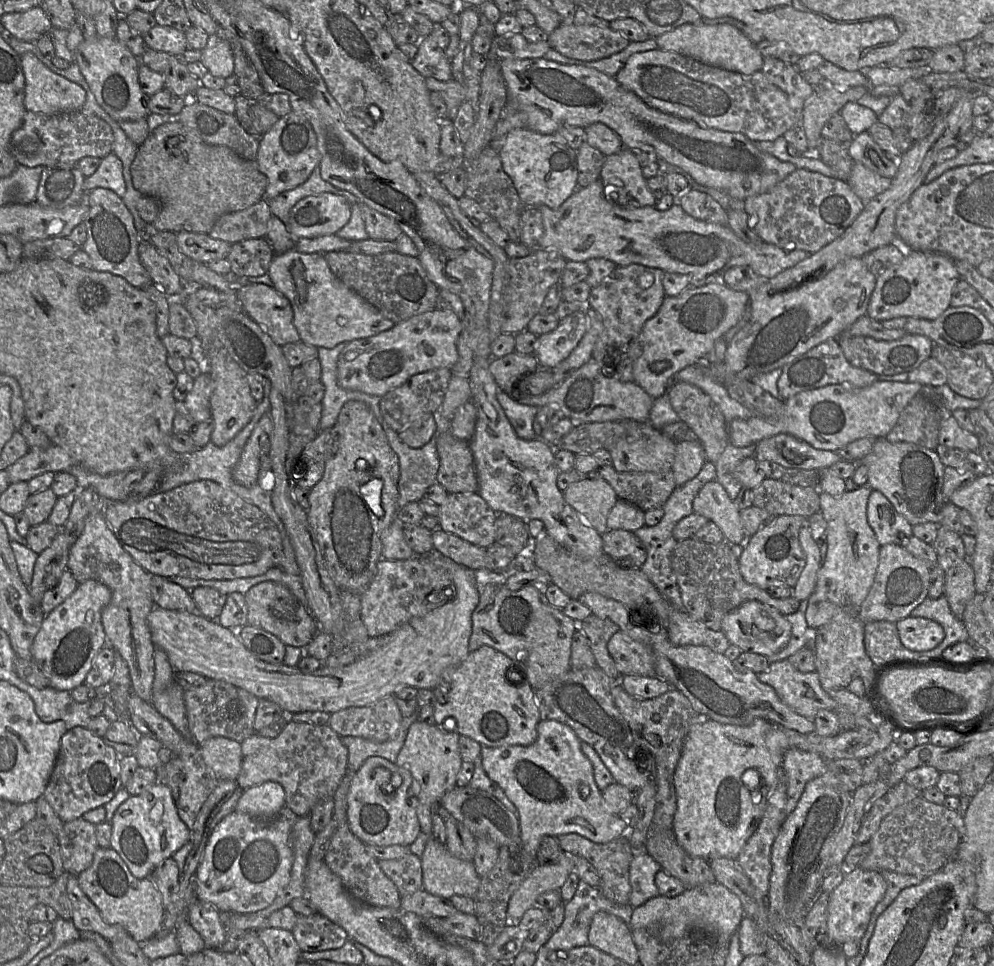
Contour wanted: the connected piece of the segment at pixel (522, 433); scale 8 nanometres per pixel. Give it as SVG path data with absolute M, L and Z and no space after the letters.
M500 389L497 399L518 437L525 440L539 438L534 431L533 423L540 407L523 404Z

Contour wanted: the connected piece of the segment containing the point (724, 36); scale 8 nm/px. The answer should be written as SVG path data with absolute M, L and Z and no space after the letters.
M683 24L654 38L659 49L674 51L707 65L752 74L762 69L764 57L738 28L729 24Z

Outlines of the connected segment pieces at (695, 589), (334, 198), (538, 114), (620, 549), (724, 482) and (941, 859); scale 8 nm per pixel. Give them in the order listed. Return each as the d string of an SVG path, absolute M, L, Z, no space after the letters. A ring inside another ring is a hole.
M693 539L678 541L671 556L671 567L684 610L692 619L713 631L721 630L721 621L726 613L747 601L769 605L784 616L796 613L800 607L800 601L797 599L775 599L765 590L748 584L740 573L738 557L731 551L727 542L707 544Z
M322 193L305 197L292 207L289 229L295 239L336 235L350 217L351 204L344 196Z
M543 57L500 59L500 66L507 86L508 102L501 119L496 124L494 139L490 144L494 141L500 143L503 137L514 129L525 128L548 135L555 134L563 126L585 128L593 123L602 123L620 137L624 147L652 152L658 159L680 168L697 184L724 191L742 201L767 192L797 169L794 164L783 162L760 150L754 141L742 133L702 127L692 120L682 119L649 107L635 93L624 89L614 77L593 68L565 65Z
M608 529L602 536L603 551L616 566L641 569L646 551L634 532Z
M728 443L718 460L714 463L716 469L715 480L723 486L732 501L737 497L742 487L733 477L733 470L743 459L754 457L754 454L755 445L736 447Z
M923 796L899 806L881 822L871 837L870 852L860 863L864 870L883 870L905 875L930 876L954 859L965 834L964 816L945 805L927 801Z

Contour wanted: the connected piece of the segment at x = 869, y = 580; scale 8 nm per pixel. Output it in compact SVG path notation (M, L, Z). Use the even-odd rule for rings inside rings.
M865 485L854 491L845 491L837 497L820 492L819 512L827 523L827 529L825 542L820 545L821 563L815 589L807 599L805 610L805 619L811 628L819 629L840 612L857 615L874 582L881 545L866 516L867 502L872 490L869 485Z

